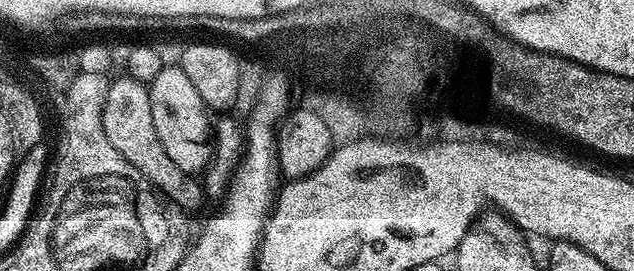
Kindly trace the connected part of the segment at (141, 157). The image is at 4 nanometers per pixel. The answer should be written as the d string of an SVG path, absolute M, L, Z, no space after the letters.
M120 75L113 82L108 82L101 102L101 122L103 135L107 135L107 143L119 151L123 159L162 197L170 200L182 210L190 211L203 198L203 185L192 173L179 171L176 163L163 151L163 143L159 143L159 135L155 135L155 123L151 120L151 99L144 81L137 81L134 77Z

